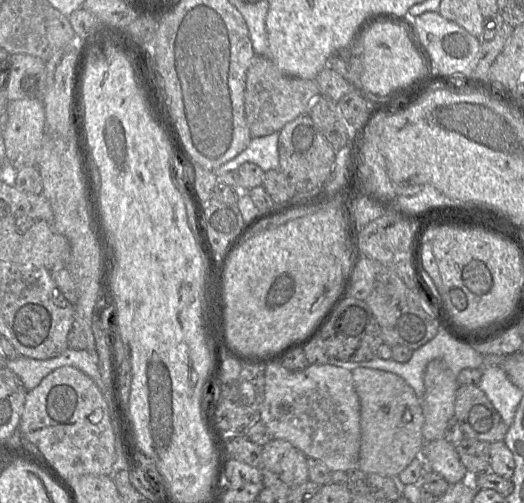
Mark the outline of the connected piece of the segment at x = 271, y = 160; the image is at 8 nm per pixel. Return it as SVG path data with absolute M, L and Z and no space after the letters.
M274 132L266 136L253 137L244 151L213 172L217 177L222 177L230 171L237 171L246 162L258 165L264 172L278 170L280 169L278 140L279 132Z

